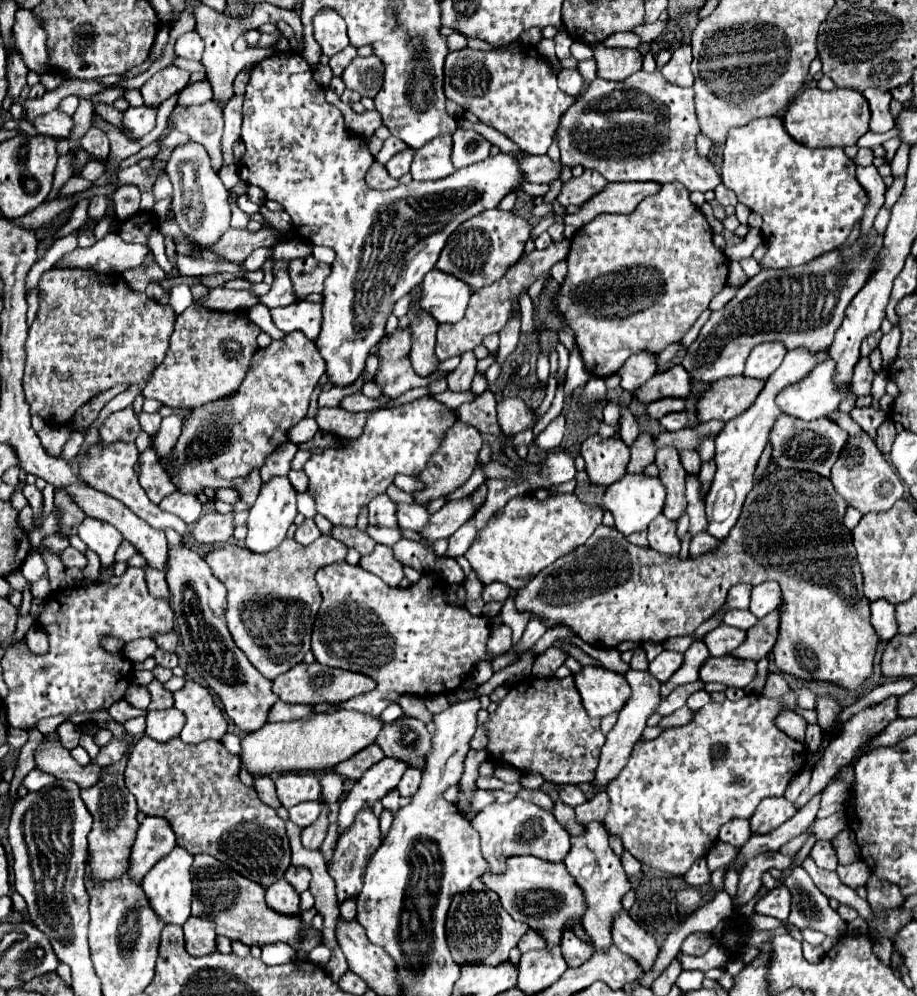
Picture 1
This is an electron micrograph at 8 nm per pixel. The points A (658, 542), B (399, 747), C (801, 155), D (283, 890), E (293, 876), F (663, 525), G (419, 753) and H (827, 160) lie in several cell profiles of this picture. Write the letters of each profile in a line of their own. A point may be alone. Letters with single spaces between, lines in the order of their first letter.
A F
B G
C H
D
E

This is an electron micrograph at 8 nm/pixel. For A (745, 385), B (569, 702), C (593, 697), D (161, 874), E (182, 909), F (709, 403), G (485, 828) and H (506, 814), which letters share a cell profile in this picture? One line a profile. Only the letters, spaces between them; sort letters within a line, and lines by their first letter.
A F
B
C
D E
G H

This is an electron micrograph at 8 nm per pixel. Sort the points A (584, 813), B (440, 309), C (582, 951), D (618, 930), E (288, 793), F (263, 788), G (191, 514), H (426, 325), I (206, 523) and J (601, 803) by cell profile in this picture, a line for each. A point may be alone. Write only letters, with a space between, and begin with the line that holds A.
A J
B
C
D
E
F
G
H
I

